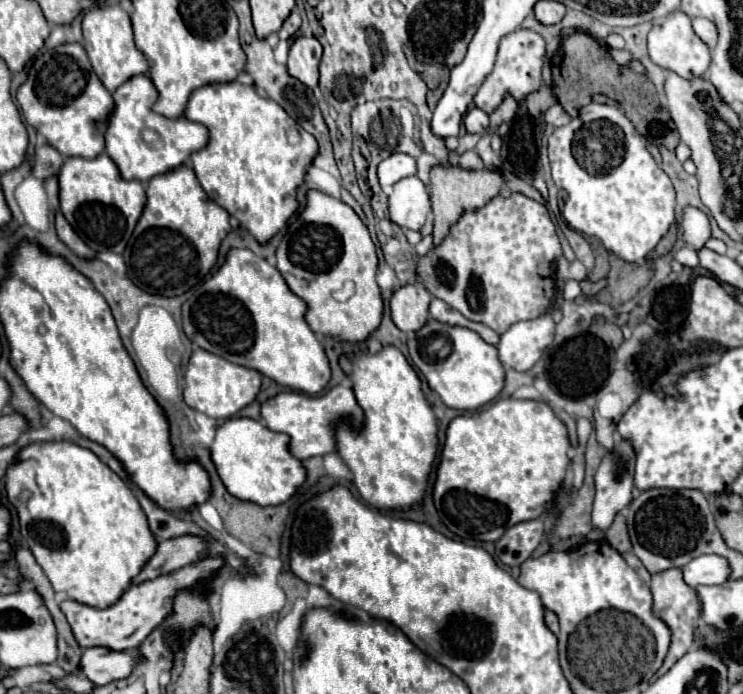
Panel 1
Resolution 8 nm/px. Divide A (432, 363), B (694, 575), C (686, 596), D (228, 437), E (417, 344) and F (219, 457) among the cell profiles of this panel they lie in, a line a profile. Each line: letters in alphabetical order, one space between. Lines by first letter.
A E
B
C
D F

